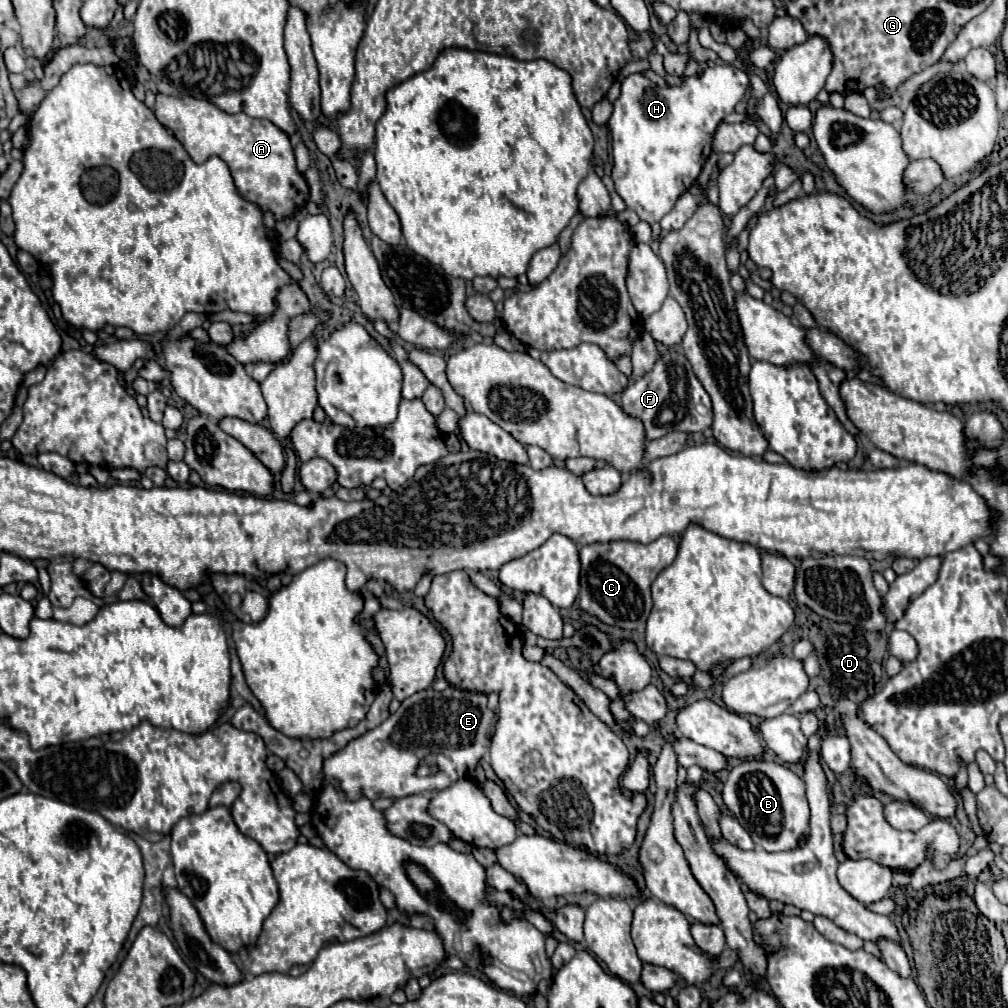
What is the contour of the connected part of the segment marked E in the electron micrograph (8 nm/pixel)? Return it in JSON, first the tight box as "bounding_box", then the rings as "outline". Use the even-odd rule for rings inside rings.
{"bounding_box":[322,686,496,800],"outline":[[[448,686],[444,692],[436,692],[432,688],[416,692],[414,696],[404,700],[402,706],[394,714],[390,714],[388,720],[384,720],[380,726],[368,730],[366,734],[358,736],[356,740],[348,742],[342,750],[326,758],[322,764],[322,784],[336,786],[340,792],[344,792],[346,800],[404,798],[412,794],[442,790],[456,782],[458,778],[470,776],[480,758],[484,756],[488,734],[494,732],[496,724],[496,714],[488,710],[486,702],[488,702],[486,694],[458,690],[454,686]],[[420,764],[438,764],[440,772],[434,776],[420,778],[414,774]]]}

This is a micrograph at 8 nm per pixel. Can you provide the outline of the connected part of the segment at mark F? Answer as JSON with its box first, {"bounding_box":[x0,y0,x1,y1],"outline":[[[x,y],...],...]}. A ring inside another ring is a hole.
{"bounding_box":[621,352,712,440],"outline":[[[664,352],[662,358],[654,364],[654,370],[645,378],[630,383],[621,393],[622,410],[642,420],[646,428],[646,440],[656,440],[668,432],[702,432],[712,424],[712,402],[700,380],[694,376],[692,366],[684,354]],[[674,394],[674,402],[670,402]]]}

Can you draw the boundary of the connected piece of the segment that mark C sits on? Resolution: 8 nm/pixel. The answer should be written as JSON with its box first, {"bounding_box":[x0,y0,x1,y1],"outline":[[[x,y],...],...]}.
{"bounding_box":[580,536,678,630],"outline":[[[660,536],[650,544],[638,544],[628,540],[606,542],[606,544],[588,544],[580,548],[580,608],[600,622],[624,628],[624,630],[642,630],[646,626],[648,614],[652,610],[650,584],[656,576],[672,564],[678,552],[678,542],[672,536]]]}

